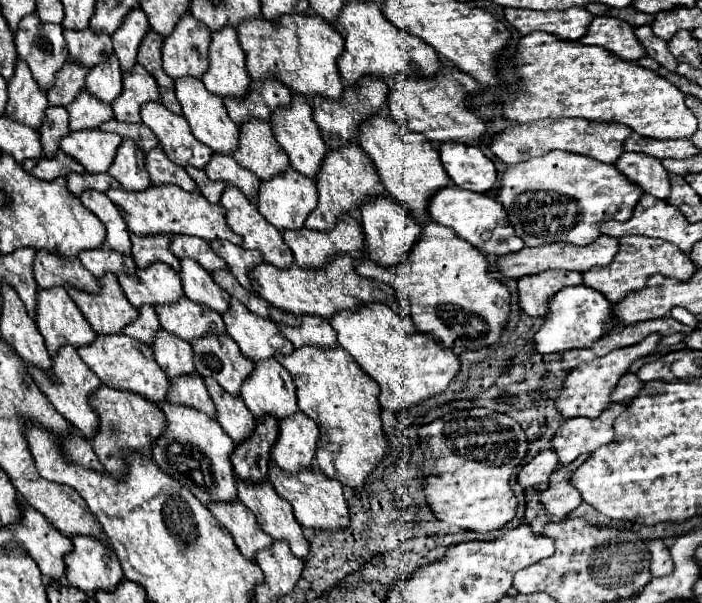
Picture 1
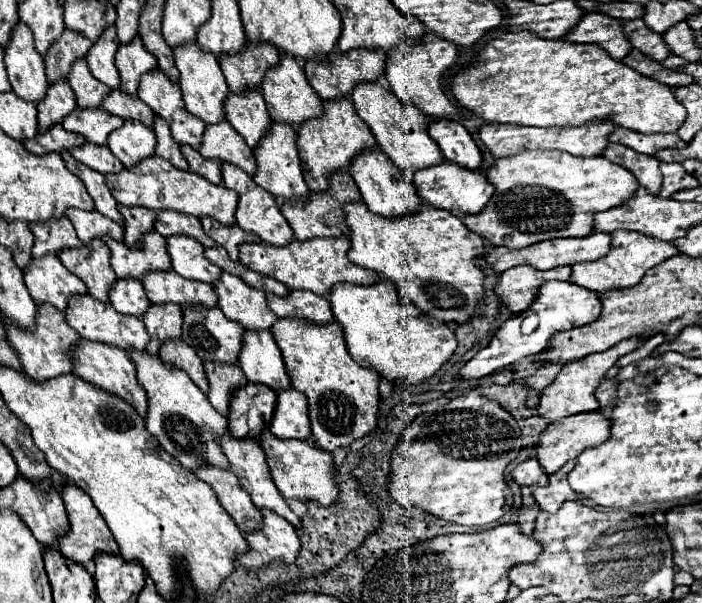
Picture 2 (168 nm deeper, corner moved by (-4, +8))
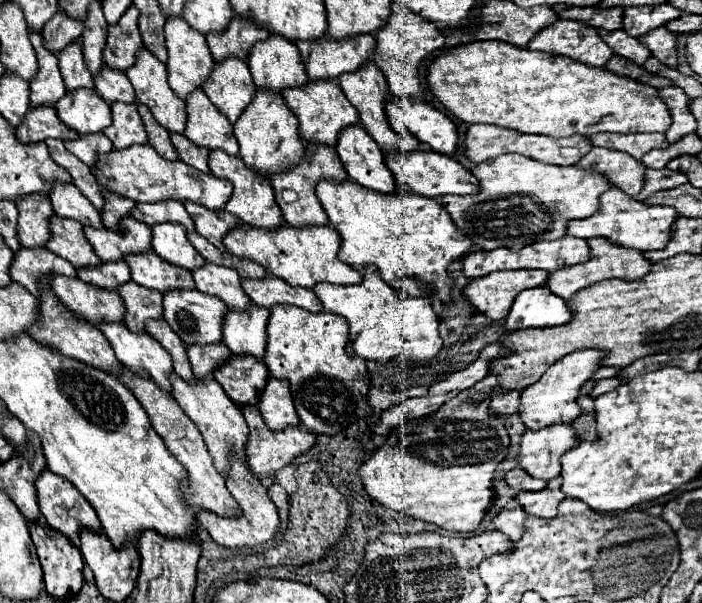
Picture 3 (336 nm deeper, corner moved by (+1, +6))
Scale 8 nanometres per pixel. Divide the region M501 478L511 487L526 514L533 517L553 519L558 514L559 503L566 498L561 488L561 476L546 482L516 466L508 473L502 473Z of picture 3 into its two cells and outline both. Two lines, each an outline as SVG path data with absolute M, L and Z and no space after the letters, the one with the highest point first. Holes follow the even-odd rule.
M516 466L511 471L508 471L508 473L502 473L501 478L511 487L512 493L520 491L541 491L547 484L546 481L532 477L524 469L521 469L520 466Z
M561 476L553 477L541 491L520 491L515 493L515 498L527 515L553 519L558 514L559 503L566 498L561 485Z

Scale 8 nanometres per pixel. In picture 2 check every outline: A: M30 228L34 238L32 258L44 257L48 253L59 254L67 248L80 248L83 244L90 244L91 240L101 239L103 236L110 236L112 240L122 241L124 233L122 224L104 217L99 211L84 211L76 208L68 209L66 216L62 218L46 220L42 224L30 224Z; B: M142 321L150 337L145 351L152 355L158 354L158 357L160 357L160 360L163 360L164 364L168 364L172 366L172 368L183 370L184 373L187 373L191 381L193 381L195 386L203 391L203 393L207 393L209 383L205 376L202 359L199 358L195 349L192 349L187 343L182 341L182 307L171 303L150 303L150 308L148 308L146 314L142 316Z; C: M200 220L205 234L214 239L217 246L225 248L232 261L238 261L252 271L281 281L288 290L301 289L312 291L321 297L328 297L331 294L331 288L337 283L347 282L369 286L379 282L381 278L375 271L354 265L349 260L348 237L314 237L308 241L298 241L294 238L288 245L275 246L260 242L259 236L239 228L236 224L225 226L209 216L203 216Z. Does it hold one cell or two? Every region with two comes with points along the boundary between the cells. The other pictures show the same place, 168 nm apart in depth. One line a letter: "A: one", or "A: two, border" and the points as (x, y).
A: two, border (66, 215), (66, 218), (72, 224), (76, 236), (84, 243)
B: two, border (181, 340), (168, 339), (159, 348), (158, 354)
C: two, border (258, 241), (242, 242), (238, 246), (238, 260)

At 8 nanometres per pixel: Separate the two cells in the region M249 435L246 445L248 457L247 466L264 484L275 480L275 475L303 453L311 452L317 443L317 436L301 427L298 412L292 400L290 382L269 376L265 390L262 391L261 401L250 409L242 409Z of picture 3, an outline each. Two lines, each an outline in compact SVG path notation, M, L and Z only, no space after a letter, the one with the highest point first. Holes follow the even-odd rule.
M269 376L261 401L257 405L260 415L271 431L284 431L286 428L301 427L298 412L292 400L290 382Z
M257 406L242 409L242 413L249 428L248 443L246 445L247 466L252 470L256 478L264 484L275 480L275 475L282 467L293 465L294 459L300 457L303 453L311 452L311 449L317 443L317 436L303 427L286 428L284 431L271 431L264 423Z

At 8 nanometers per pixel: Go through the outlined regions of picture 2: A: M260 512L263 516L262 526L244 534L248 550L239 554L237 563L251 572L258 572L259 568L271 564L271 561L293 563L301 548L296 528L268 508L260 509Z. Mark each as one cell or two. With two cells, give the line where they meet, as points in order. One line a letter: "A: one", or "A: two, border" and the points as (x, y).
A: one

